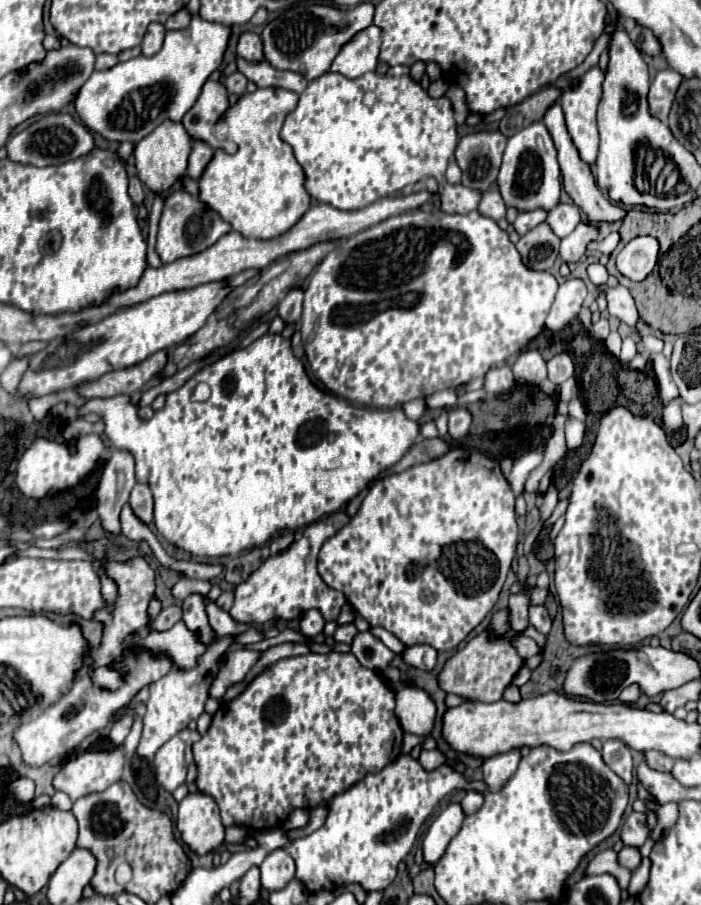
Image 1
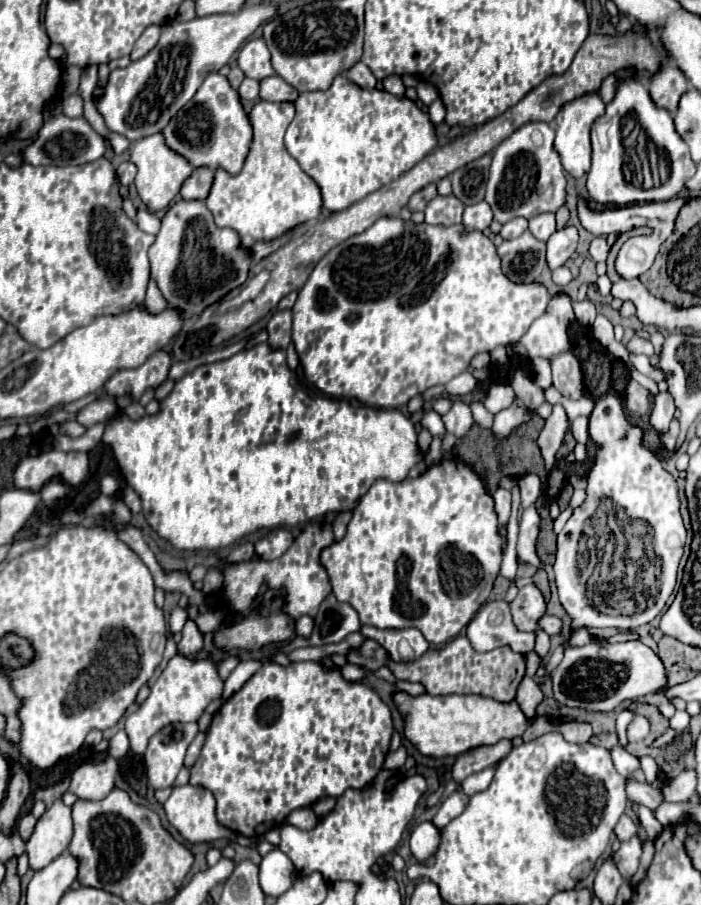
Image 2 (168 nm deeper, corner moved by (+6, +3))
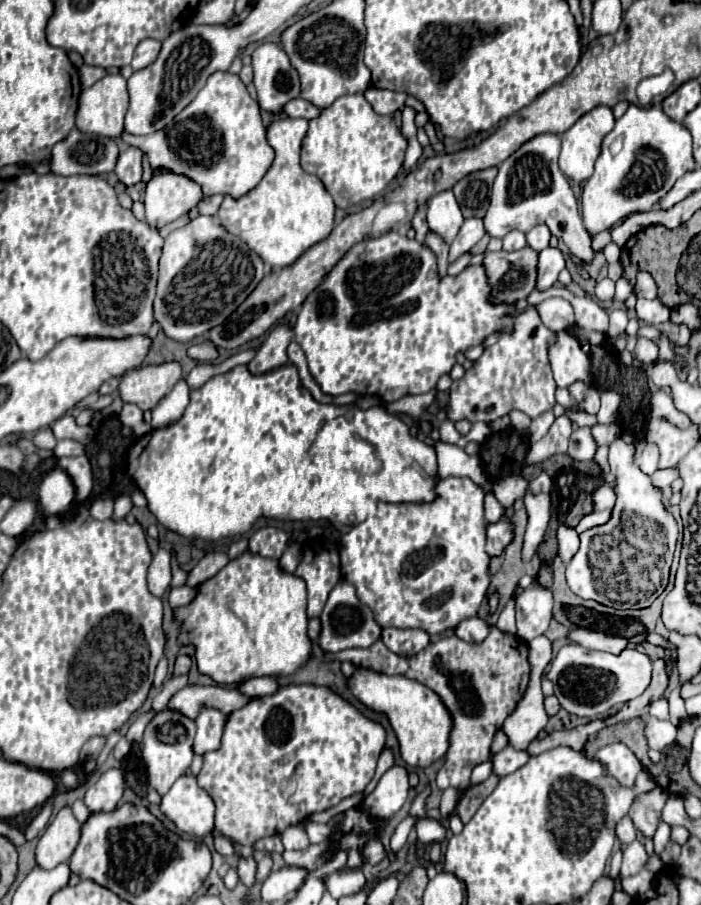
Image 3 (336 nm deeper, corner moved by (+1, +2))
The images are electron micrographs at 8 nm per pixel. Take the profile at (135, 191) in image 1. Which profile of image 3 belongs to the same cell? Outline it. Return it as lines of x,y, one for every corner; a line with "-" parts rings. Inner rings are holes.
129,147
125,153
119,155
115,173
125,185
135,185
141,181
141,149
139,147

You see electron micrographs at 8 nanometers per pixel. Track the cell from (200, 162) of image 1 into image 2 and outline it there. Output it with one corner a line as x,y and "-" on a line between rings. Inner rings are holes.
194,168
194,174
186,180
180,190
182,200
206,200
212,188
214,172
210,168

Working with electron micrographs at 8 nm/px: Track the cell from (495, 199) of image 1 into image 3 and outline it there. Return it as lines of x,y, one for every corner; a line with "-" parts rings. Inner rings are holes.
471,217
465,219
465,223
461,225
457,237
451,243
451,251
449,251
449,261
455,261
459,255
463,255
465,251
469,251
481,237
485,235
485,225
483,219

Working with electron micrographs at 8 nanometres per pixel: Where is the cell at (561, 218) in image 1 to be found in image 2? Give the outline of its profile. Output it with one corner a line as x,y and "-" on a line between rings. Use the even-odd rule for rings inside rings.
540,214
540,216
534,216
534,218
528,222
528,230
530,230
532,236
536,236
538,240
546,242
546,240
556,232
554,214

